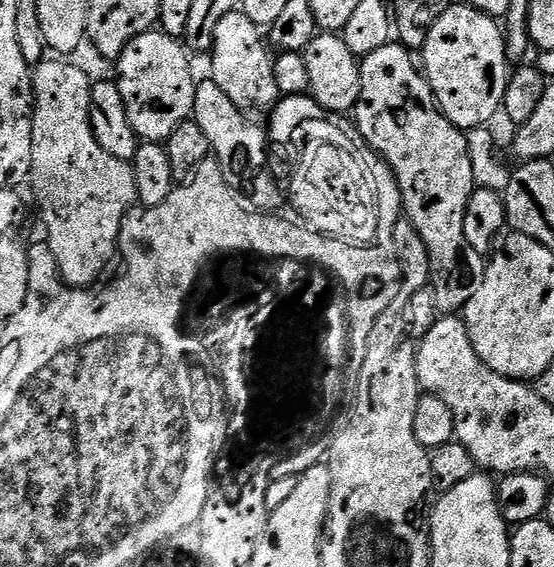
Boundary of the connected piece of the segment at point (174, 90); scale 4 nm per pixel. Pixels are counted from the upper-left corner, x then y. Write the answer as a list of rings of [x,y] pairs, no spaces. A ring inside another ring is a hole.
[[[152,30],[133,38],[119,56],[117,83],[121,98],[125,98],[125,114],[129,114],[129,122],[140,141],[165,142],[177,126],[192,119],[197,75],[191,69],[186,51],[188,49],[176,37],[162,30]]]

